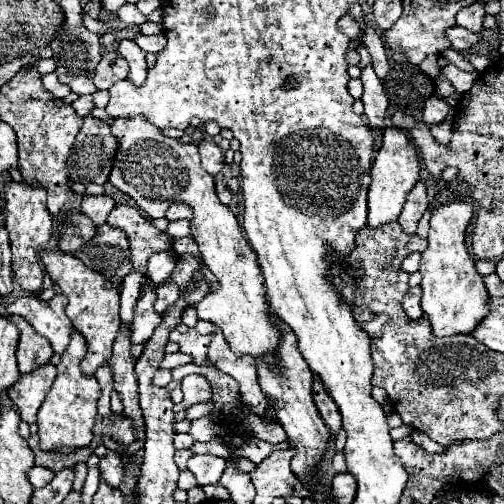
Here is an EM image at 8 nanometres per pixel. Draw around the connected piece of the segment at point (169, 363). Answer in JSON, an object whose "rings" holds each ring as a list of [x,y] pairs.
{"rings":[[[181,352],[166,354],[161,360],[161,366],[159,368],[175,368],[175,366],[181,366],[181,364],[187,364],[187,362],[192,362],[192,358],[189,355],[183,354]]]}

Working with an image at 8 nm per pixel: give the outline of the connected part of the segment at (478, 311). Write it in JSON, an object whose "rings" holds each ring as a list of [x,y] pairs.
{"rings":[[[453,200],[439,204],[431,214],[431,228],[427,236],[427,250],[421,254],[419,272],[423,274],[421,308],[433,326],[433,336],[469,334],[489,312],[485,284],[475,270],[475,262],[465,244],[465,230],[473,216],[473,204],[467,200]]]}

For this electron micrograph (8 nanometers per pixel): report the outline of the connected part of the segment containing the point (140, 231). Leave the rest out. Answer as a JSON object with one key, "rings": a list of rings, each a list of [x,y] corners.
{"rings":[[[119,204],[111,210],[107,216],[107,224],[113,228],[121,228],[127,234],[129,250],[131,250],[131,264],[133,270],[139,270],[143,274],[143,280],[147,282],[147,260],[151,254],[161,250],[173,248],[173,238],[153,226],[145,214],[141,214],[137,208]]]}

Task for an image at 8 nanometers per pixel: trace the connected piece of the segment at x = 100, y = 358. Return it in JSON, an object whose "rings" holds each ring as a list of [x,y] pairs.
{"rings":[[[43,250],[41,262],[43,262],[45,270],[49,272],[53,284],[57,284],[61,288],[61,292],[69,298],[65,312],[71,318],[75,330],[79,330],[83,334],[83,338],[87,340],[87,356],[81,362],[81,370],[83,370],[83,374],[93,376],[103,364],[109,362],[113,342],[119,334],[119,326],[121,326],[121,322],[119,322],[119,288],[105,276],[89,270],[79,258],[65,254],[61,250]]]}

